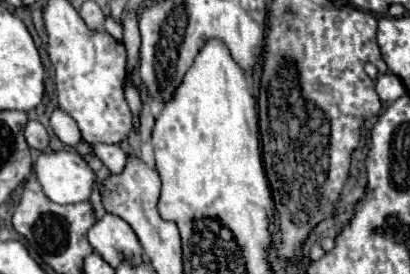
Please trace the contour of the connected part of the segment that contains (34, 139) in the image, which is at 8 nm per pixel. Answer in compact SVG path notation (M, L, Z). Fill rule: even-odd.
M27 121L25 129L23 129L23 135L25 135L29 147L33 147L33 149L45 151L49 147L49 135L39 121Z

